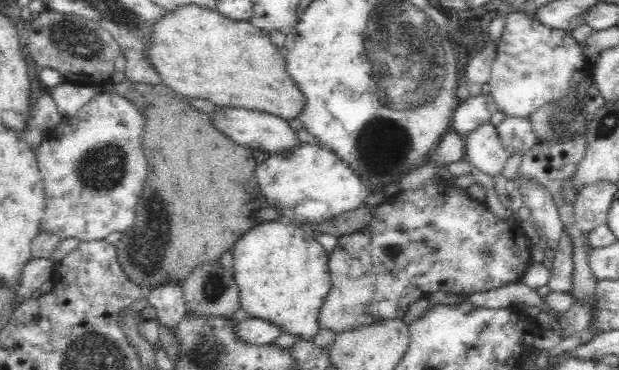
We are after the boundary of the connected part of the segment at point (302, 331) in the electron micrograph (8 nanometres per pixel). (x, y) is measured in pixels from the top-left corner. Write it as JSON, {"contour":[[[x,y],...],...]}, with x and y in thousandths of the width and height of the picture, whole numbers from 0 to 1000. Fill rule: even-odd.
{"contour":[[[449,595],[426,600],[393,630],[376,662],[376,746],[384,773],[388,849],[420,859],[446,878],[454,897],[504,919],[514,895],[517,827],[533,789],[536,762],[530,738],[530,681],[494,616]]]}

